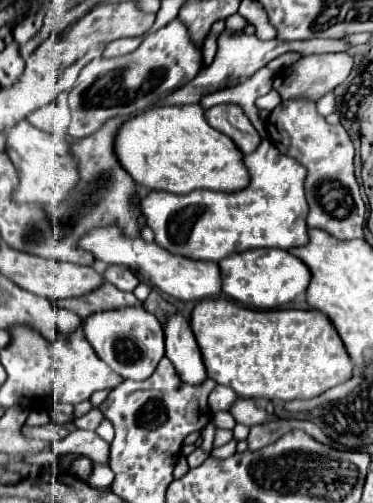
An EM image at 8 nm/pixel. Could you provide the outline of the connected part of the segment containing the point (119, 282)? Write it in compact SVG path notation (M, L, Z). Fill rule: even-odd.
M108 265L104 271L104 279L112 285L116 285L120 291L134 291L140 283L140 279L128 269L128 267L116 267Z

